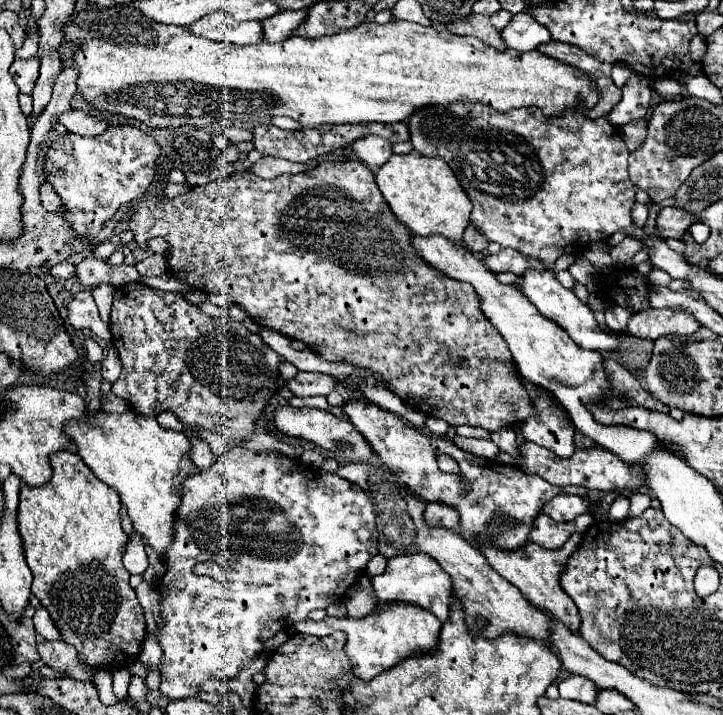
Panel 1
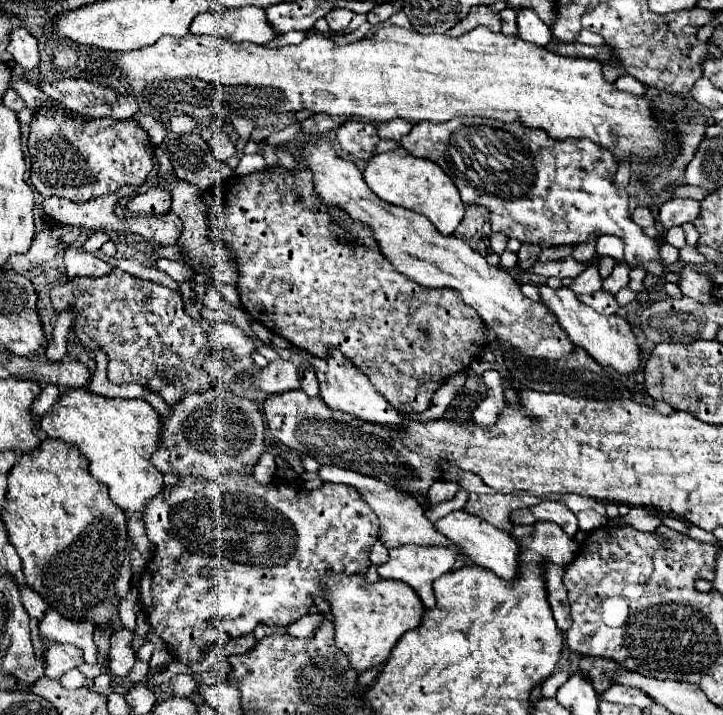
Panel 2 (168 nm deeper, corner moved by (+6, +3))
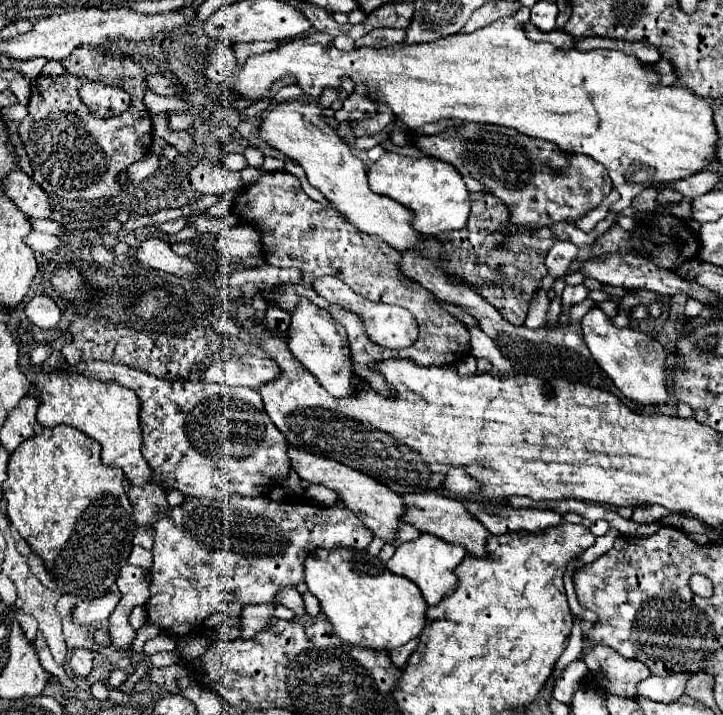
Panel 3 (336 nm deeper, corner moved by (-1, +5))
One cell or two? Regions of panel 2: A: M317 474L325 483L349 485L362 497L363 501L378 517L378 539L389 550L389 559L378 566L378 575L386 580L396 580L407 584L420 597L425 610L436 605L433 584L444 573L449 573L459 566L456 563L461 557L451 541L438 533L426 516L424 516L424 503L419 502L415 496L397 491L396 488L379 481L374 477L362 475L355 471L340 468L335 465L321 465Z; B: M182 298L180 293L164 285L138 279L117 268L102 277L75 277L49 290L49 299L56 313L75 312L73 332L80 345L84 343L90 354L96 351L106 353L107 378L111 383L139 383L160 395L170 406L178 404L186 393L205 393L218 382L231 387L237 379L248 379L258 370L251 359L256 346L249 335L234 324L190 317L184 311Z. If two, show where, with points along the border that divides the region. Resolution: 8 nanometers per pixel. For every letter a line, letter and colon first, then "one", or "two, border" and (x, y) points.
A: two, border (388, 549), (407, 543), (443, 545), (454, 549)
B: one

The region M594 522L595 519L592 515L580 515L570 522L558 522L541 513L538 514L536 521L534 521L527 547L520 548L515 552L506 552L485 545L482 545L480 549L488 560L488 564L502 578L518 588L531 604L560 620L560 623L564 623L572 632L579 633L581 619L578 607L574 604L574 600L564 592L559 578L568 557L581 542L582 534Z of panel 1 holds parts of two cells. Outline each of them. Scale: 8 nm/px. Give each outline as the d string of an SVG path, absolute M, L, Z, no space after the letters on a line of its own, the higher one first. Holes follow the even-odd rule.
M541 513L534 521L529 541L549 550L556 550L562 547L572 534L583 534L594 522L592 515L580 515L570 522L558 522Z
M581 533L572 534L570 538L566 540L565 544L556 550L549 550L532 541L529 541L527 547L520 548L520 550L515 552L506 552L505 550L499 550L499 548L485 545L482 545L480 549L484 557L488 560L488 564L490 564L502 578L505 578L510 584L518 588L531 604L560 620L560 623L564 623L572 632L579 633L581 619L578 607L574 604L574 600L564 592L559 578L564 570L566 561L568 561L568 557L576 550L579 542L581 542L581 538Z

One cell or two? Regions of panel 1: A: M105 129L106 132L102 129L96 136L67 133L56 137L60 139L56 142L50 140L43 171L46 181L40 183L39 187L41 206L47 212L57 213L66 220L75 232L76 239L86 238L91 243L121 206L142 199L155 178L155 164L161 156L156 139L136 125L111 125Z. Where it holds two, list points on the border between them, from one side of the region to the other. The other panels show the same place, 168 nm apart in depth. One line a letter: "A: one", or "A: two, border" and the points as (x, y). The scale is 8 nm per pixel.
A: two, border (46, 182), (51, 185), (59, 198), (62, 207), (60, 213)

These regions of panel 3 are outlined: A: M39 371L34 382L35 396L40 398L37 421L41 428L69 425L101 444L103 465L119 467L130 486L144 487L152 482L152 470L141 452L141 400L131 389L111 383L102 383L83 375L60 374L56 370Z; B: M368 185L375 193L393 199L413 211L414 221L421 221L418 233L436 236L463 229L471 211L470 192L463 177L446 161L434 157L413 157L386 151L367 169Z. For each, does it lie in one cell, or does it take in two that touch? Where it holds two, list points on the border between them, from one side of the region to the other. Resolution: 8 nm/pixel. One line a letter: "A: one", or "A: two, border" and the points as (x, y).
A: one
B: one

